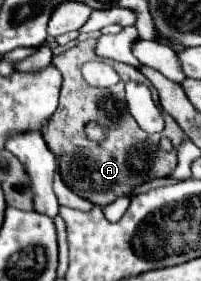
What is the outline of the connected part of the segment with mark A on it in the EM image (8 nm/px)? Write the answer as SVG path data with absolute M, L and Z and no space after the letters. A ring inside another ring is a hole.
M85 40L85 42L79 42L77 46L73 46L71 50L59 54L59 56L53 56L53 64L59 68L59 72L63 74L63 86L61 86L61 98L59 98L59 110L55 110L55 114L51 116L51 120L47 120L47 124L43 124L41 128L41 134L43 134L43 140L47 142L47 148L51 150L51 154L59 160L59 172L61 172L61 178L63 182L77 194L81 196L83 200L91 200L93 204L99 204L99 206L107 206L111 202L115 202L117 198L121 196L131 196L133 188L137 188L141 182L149 182L149 180L155 180L155 178L165 178L173 172L175 164L177 164L177 148L173 148L171 152L165 152L161 150L157 144L159 144L159 138L169 138L175 146L179 144L181 136L183 136L183 130L177 126L177 122L169 116L169 114L163 114L165 118L165 128L163 132L159 134L147 134L143 132L135 118L129 114L127 106L125 106L125 84L129 80L135 80L135 82L141 82L141 84L147 84L147 88L151 90L153 86L149 84L149 80L133 66L129 64L121 64L121 62L113 62L113 60L103 60L103 58L97 58L95 52L93 52L93 46L95 46L95 40ZM91 60L103 60L107 64L111 64L115 68L115 72L119 74L119 84L111 86L111 88L91 88L83 76L81 76L81 66L85 62L91 62ZM89 120L99 120L107 126L109 130L109 136L103 144L95 144L91 140L87 140L83 128Z

